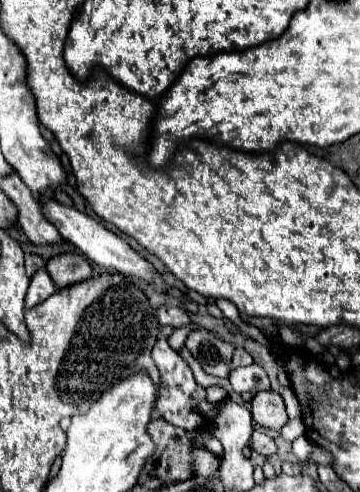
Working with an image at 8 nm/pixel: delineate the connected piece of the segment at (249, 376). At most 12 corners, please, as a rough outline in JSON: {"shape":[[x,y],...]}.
{"shape":[[259,365],[233,369],[235,393],[269,391],[271,383]]}

